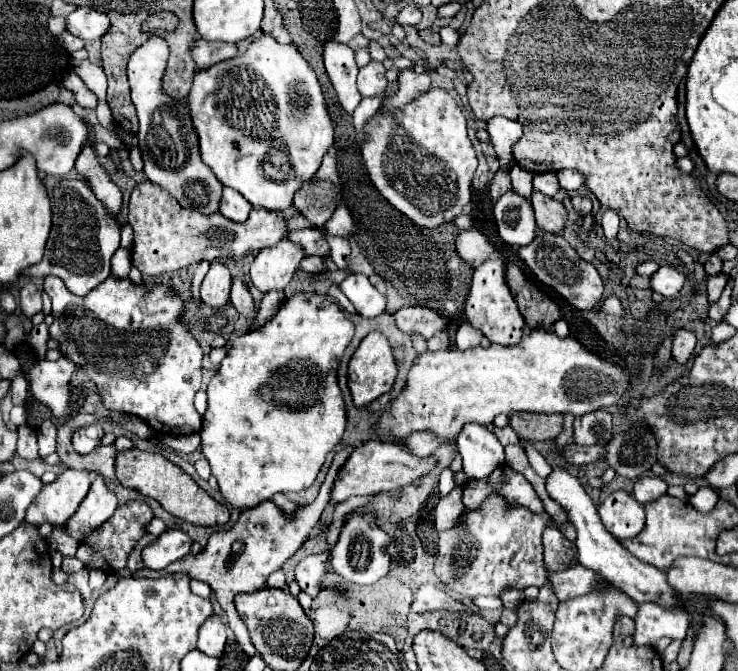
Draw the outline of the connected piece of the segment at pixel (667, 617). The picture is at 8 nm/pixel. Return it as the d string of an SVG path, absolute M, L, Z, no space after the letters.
M638 604L638 616L634 618L636 632L634 644L636 646L652 646L658 638L670 636L674 640L684 640L688 630L688 614L682 612L668 612L660 610L656 604Z

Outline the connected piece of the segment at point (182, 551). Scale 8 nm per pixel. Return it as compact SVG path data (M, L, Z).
M166 528L152 544L142 550L144 566L164 570L168 564L184 558L190 552L192 540L178 528Z

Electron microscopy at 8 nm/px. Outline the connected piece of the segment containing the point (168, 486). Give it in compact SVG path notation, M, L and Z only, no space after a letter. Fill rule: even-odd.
M126 450L116 456L116 478L122 486L138 490L142 496L150 496L160 502L160 506L172 516L196 524L196 526L222 526L230 520L230 510L218 504L212 496L208 496L180 466L172 464L160 454L142 452L142 450Z

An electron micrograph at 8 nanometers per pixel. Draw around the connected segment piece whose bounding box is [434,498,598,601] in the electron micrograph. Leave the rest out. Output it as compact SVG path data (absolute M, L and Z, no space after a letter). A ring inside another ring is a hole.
M492 498L480 514L468 512L464 516L464 526L442 532L438 542L438 556L434 572L438 578L446 578L446 586L462 596L500 596L504 586L516 586L520 590L528 586L544 586L550 582L558 600L567 600L584 596L590 590L596 590L598 573L577 564L565 570L565 577L560 572L548 572L544 566L542 550L542 532L546 528L548 514L532 514L530 510L504 510L500 498Z

